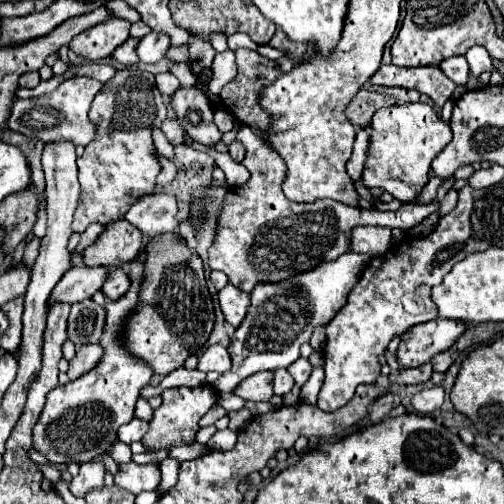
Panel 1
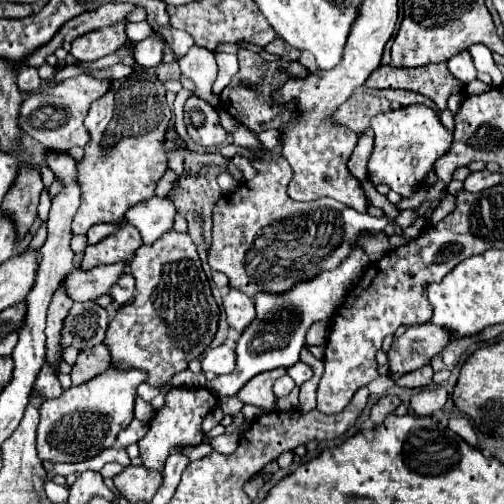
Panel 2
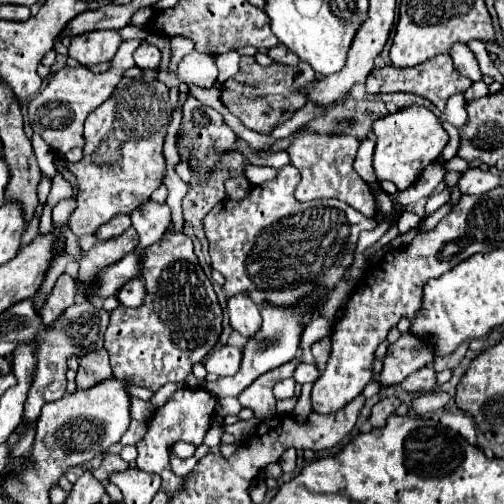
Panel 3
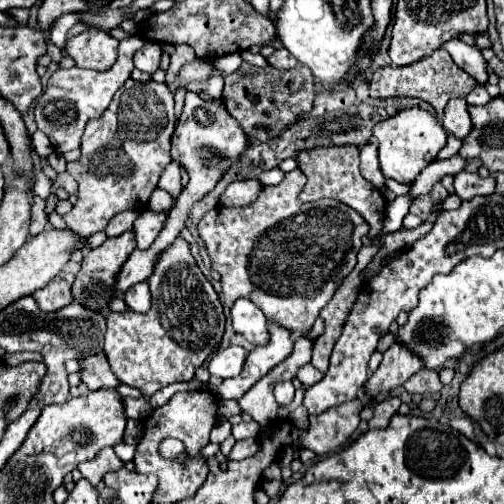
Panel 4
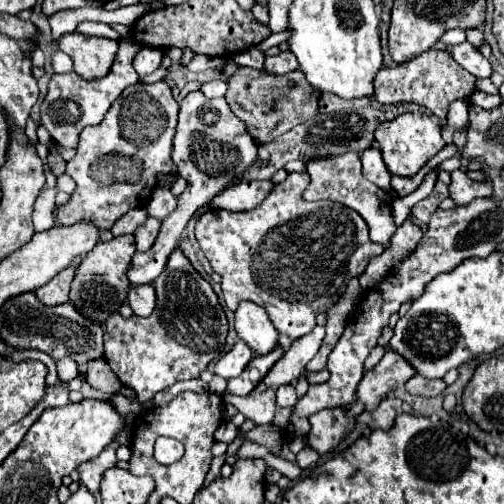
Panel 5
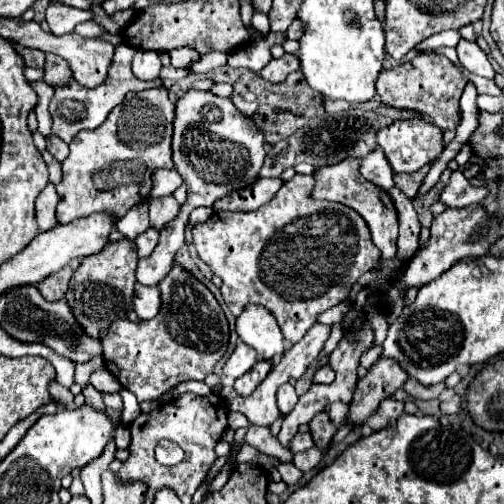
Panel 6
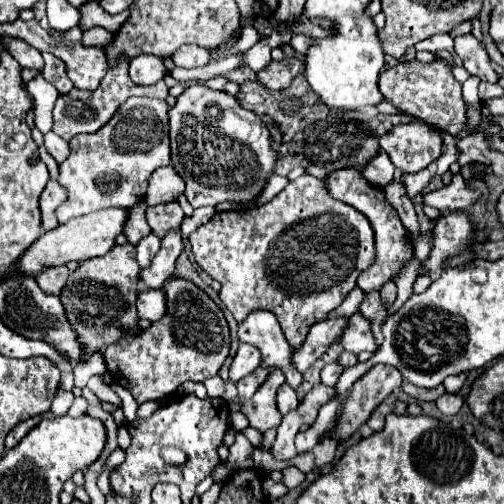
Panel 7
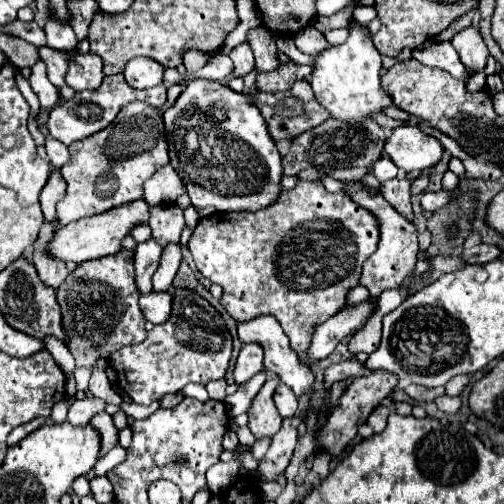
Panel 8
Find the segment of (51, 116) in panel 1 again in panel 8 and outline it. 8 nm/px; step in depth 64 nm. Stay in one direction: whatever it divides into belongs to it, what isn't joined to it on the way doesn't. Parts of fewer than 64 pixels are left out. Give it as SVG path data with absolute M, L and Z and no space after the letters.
M114 74L114 76L104 76L100 88L88 92L76 92L70 100L64 100L60 102L50 118L48 118L48 128L50 128L50 134L54 138L58 138L60 142L64 142L66 146L70 146L74 140L80 140L80 138L88 138L100 130L104 130L114 118L116 118L116 112L120 112L120 108L132 100L144 100L156 108L162 108L164 102L166 102L166 86L164 84L158 84L158 86L152 86L152 88L144 88L144 90L136 90L132 88L126 80L124 80L124 74Z

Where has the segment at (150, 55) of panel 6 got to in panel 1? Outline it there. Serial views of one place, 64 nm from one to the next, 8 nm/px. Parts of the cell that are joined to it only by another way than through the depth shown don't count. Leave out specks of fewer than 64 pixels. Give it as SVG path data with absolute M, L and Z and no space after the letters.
M150 32L140 40L136 52L138 52L138 58L142 62L154 64L154 62L158 62L166 56L168 48L170 48L170 38L168 36L164 36L162 32Z

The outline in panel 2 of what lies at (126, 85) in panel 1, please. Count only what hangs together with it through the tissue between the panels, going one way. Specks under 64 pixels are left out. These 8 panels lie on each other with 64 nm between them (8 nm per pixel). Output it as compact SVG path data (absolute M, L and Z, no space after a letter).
M134 70L130 76L122 80L114 80L110 90L90 106L86 116L86 128L90 132L90 142L84 148L84 158L78 162L78 182L82 188L82 204L74 216L72 232L86 234L90 226L98 222L122 222L128 208L136 206L142 200L154 196L156 182L162 178L164 170L168 168L162 140L168 126L172 112L166 104L166 90L160 80L150 72Z

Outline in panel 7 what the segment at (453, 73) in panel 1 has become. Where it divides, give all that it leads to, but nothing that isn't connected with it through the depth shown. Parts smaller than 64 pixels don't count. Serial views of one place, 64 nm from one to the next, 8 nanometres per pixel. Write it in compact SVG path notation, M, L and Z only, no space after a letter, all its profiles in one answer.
M472 34L458 36L454 52L458 54L462 66L472 76L478 76L480 80L488 80L488 82L498 82L498 74L496 74L496 70L490 64L486 48Z

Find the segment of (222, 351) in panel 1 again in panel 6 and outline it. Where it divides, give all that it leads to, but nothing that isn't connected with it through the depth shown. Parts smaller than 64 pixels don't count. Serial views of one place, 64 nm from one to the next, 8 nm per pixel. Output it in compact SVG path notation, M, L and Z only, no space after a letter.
M238 340L236 350L230 354L230 358L226 360L226 364L222 368L222 374L226 378L238 378L244 372L248 372L248 368L252 368L252 364L256 364L256 360L258 360L256 350L248 348L248 344Z

